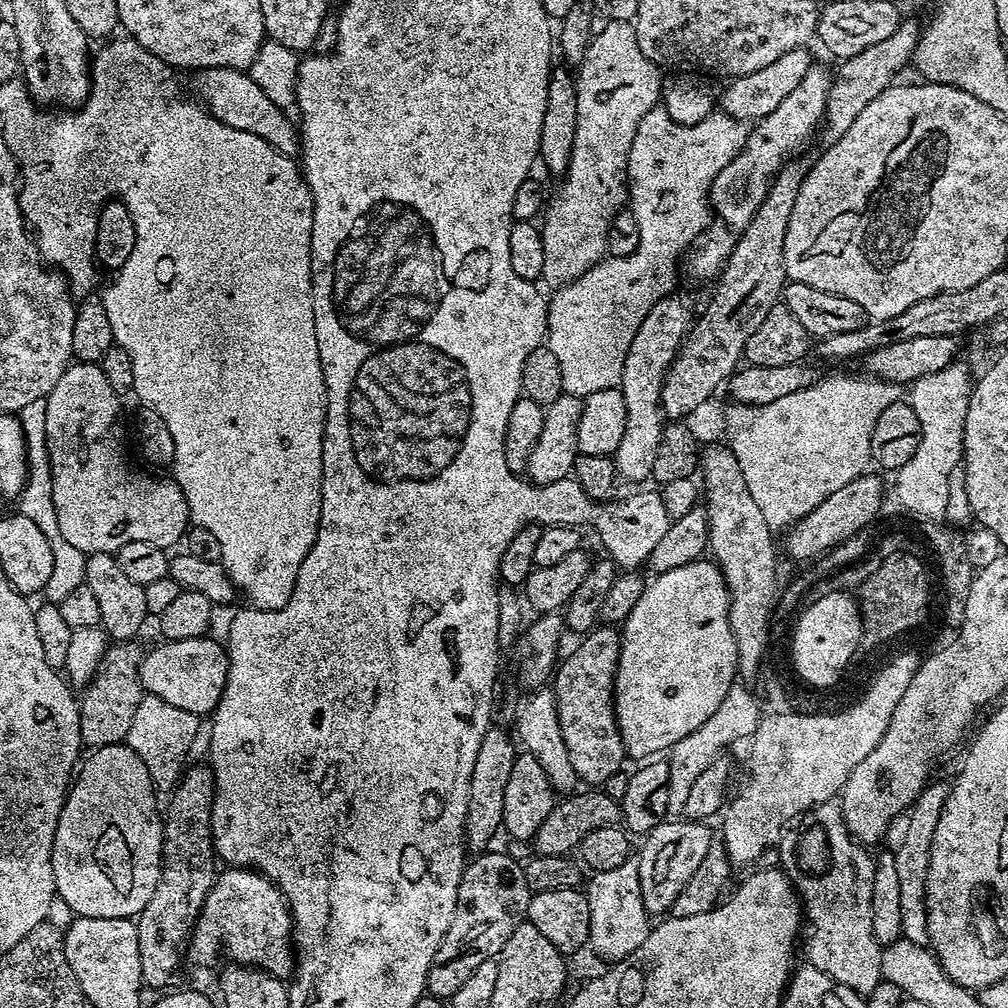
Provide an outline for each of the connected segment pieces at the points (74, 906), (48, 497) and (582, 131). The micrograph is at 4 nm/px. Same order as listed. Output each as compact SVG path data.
M127 743L107 744L95 749L91 755L92 757L88 761L85 759L79 765L78 771L75 773L68 794L64 797L62 814L58 818L58 830L54 830L54 846L52 847L54 886L56 887L56 895L62 898L62 902L66 902L66 906L70 906L70 910L76 916L127 920L140 915L140 911L144 909L146 902L150 902L150 897L154 895L154 886L158 886L160 881L160 855L162 854L162 842L164 841L164 822L161 809L160 812L156 809L156 795L158 795L158 792L153 785L152 775L149 774L142 758L138 758L138 754L134 754L134 750L128 747Z
M44 400L30 402L19 412L20 425L24 431L24 441L28 451L28 477L18 497L19 515L30 518L46 534L46 542L50 542L50 550L54 554L54 571L51 572L42 593L43 599L49 604L60 604L78 586L84 584L86 574L86 553L78 550L78 546L70 546L66 538L62 538L62 530L58 530L58 514L54 514L54 494L52 493L52 467L48 457L46 444L46 406Z
M609 22L606 30L595 33L592 41L588 44L588 49L584 55L584 60L578 65L578 71L575 73L576 93L578 94L578 130L574 130L574 150L570 154L570 166L568 171L564 173L559 181L560 189L556 192L556 197L549 199L546 204L546 211L543 213L542 221L542 242L546 250L546 262L544 263L543 283L549 284L549 289L559 290L564 285L574 282L582 274L586 274L586 270L590 270L600 260L605 259L608 250L608 231L610 230L610 222L614 218L616 212L621 211L625 207L626 201L629 199L628 194L628 155L634 146L634 134L638 130L638 122L642 122L642 118L646 118L646 114L650 114L650 110L657 107L662 100L662 79L660 80L661 69L654 62L650 62L650 58L646 58L646 54L642 54L642 49L638 46L638 38L636 37L636 26L632 22Z

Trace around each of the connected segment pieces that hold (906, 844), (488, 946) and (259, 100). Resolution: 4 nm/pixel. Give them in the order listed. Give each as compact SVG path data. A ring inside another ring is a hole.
M948 778L946 780L933 779L928 787L923 788L920 796L910 805L902 840L898 848L894 850L895 870L901 886L902 936L903 939L920 945L928 944L928 915L924 891L930 866L930 852L934 842L934 830L938 830L938 818L942 818L942 806L946 806L946 798L951 789L952 780Z
M485 850L473 855L464 865L464 873L458 886L458 902L450 926L438 946L428 971L427 995L447 1001L462 982L482 966L482 962L495 960L506 938L528 915L528 903L532 892L526 886L524 865L504 852Z
M201 68L195 73L192 88L196 91L195 99L207 108L208 113L226 126L234 126L234 130L246 130L246 134L258 134L272 148L276 148L283 156L293 158L300 155L300 129L297 121L287 116L285 109L266 98L266 90L254 82L247 71L238 68Z

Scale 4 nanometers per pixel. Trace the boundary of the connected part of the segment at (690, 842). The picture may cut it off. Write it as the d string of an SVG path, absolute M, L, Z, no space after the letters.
M668 818L643 837L644 845L635 860L638 864L642 904L649 917L660 918L671 913L674 898L678 898L678 894L686 890L686 882L694 878L694 870L698 870L702 858L706 858L708 851L714 847L708 826L699 820Z

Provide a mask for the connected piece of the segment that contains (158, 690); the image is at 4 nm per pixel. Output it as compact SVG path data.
M208 636L186 638L185 640L164 640L157 648L152 648L138 660L138 675L141 689L154 698L162 698L162 702L170 702L170 706L178 706L178 710L190 710L190 714L207 717L216 711L222 699L222 690L228 681L228 650L223 643L212 640Z

